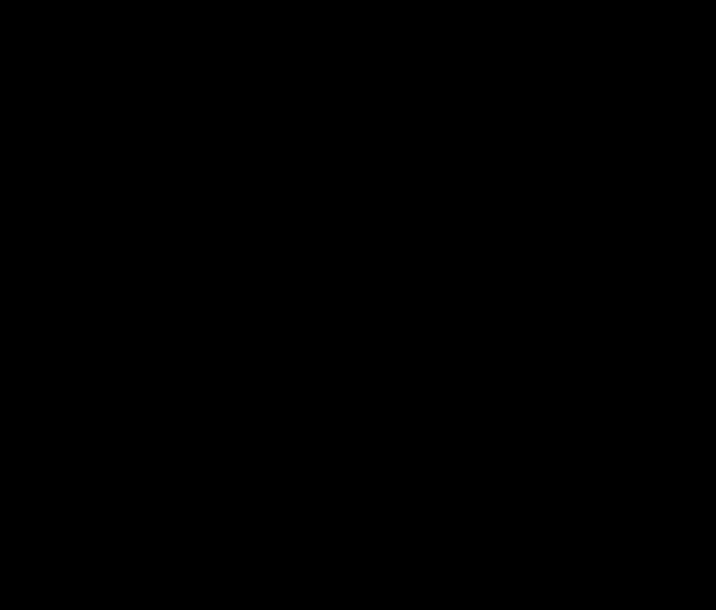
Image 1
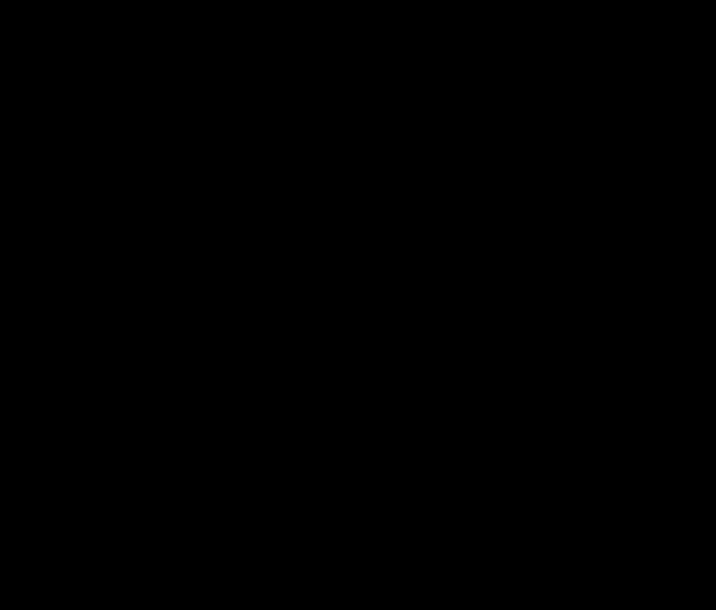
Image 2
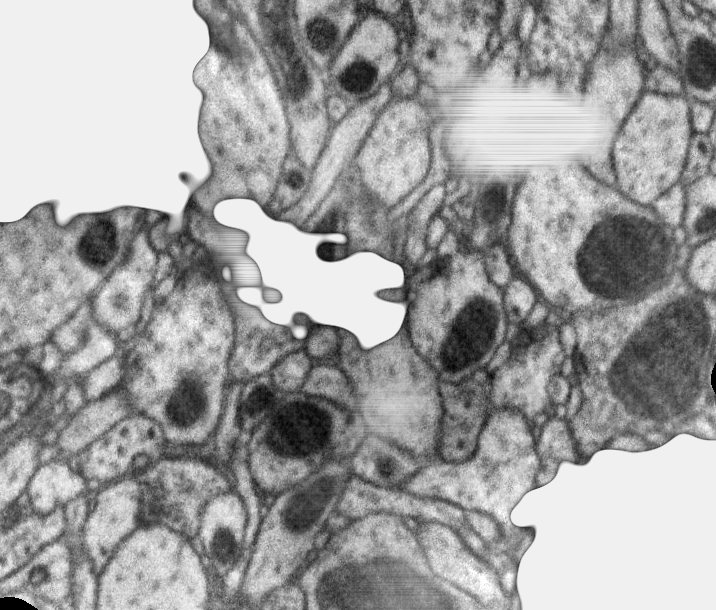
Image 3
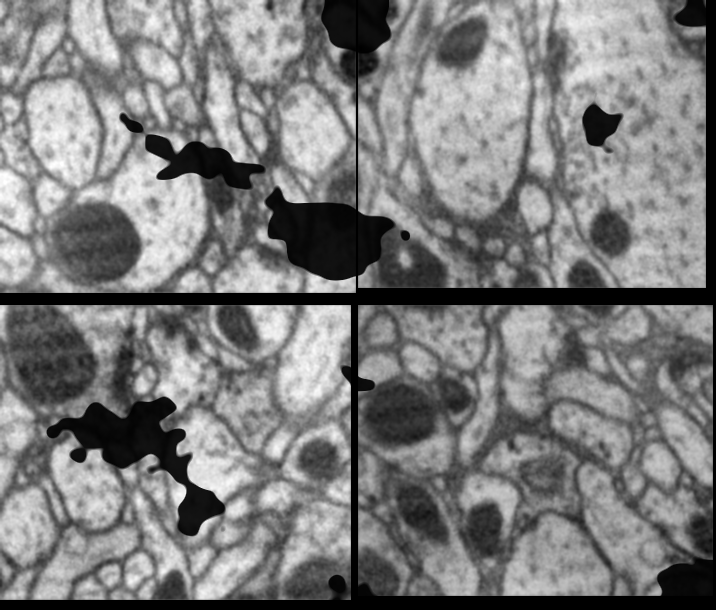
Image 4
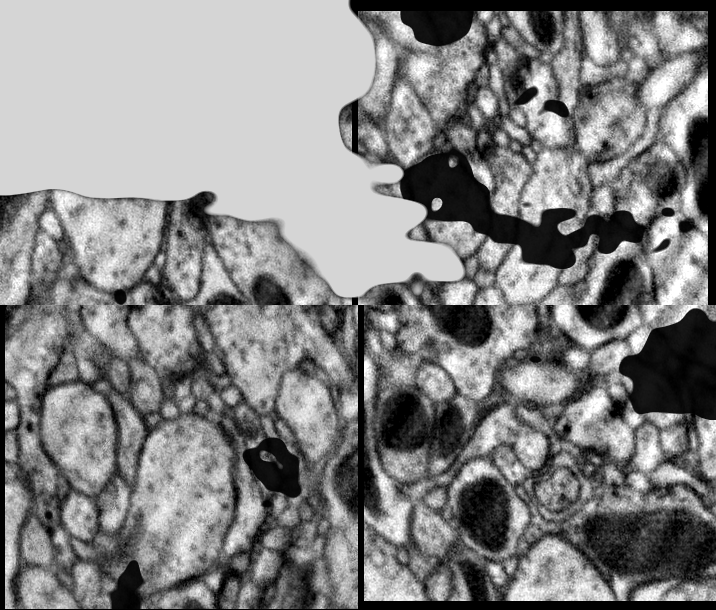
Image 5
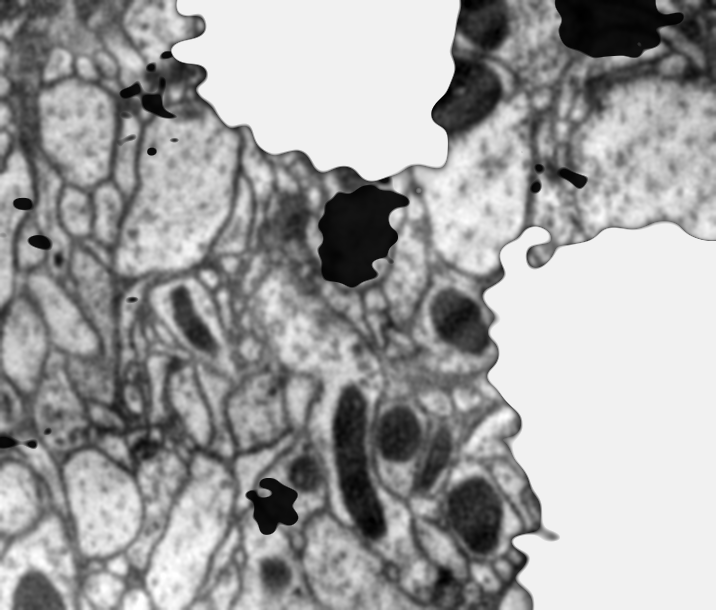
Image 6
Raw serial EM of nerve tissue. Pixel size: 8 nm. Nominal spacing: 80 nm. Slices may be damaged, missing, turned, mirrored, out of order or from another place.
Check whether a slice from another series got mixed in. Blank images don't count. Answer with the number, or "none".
none

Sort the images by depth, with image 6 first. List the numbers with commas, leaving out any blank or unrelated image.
6, 5, 4, 3

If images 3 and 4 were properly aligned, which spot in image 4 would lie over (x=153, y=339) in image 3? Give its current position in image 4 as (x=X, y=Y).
(x=558, y=324)

